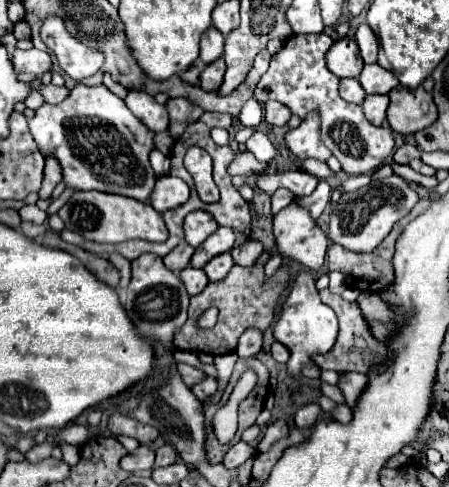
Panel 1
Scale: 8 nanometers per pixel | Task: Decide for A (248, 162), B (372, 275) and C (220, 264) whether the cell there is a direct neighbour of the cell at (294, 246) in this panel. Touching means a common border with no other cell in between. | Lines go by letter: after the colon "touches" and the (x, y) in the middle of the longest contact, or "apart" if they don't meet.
A: apart
B: touches (326, 255)
C: apart

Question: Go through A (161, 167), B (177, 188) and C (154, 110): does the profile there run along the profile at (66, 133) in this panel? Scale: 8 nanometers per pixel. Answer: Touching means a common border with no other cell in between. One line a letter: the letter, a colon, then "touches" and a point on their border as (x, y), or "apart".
A: touches (150, 163)
B: touches (153, 189)
C: touches (137, 116)

